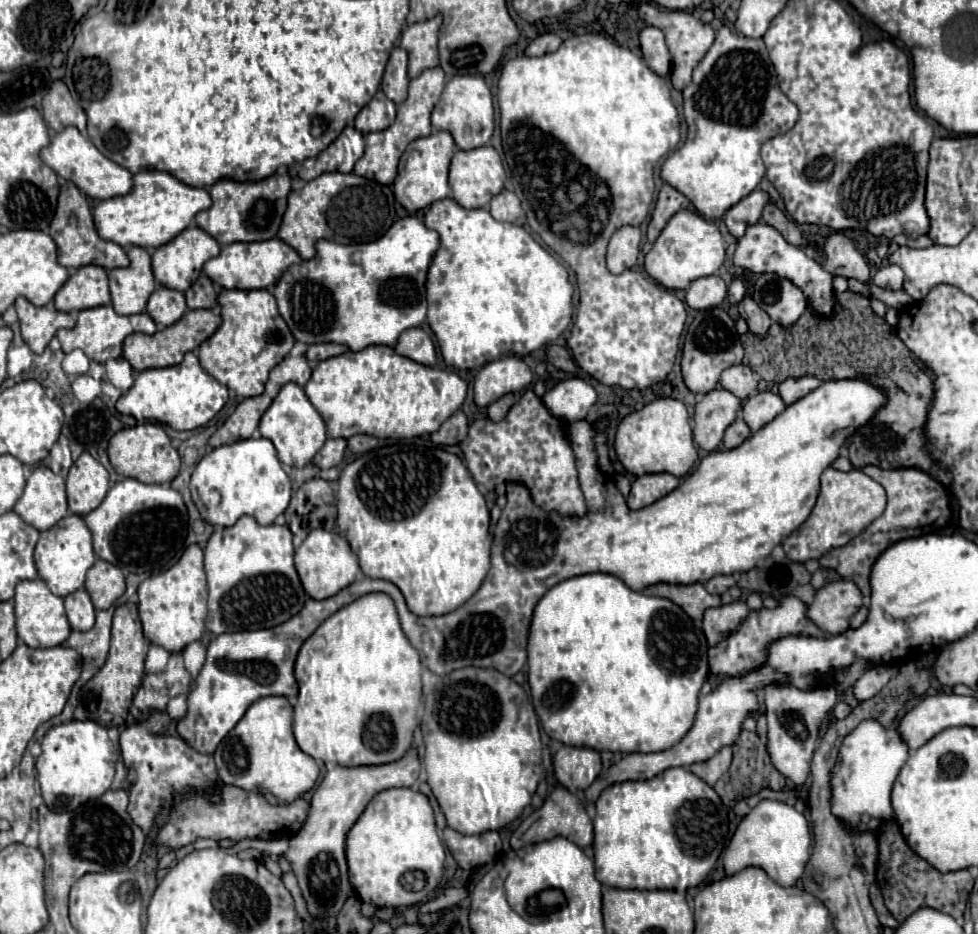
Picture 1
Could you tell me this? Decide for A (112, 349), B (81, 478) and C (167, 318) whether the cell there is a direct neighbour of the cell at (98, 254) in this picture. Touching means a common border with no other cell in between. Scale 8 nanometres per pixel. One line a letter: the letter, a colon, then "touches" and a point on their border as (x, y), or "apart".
A: apart
B: apart
C: apart

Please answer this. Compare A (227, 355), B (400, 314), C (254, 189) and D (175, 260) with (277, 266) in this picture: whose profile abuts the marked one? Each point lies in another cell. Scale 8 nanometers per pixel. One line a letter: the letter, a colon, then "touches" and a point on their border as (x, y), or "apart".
A: touches (245, 289)
B: touches (285, 270)
C: touches (248, 241)
D: touches (211, 258)

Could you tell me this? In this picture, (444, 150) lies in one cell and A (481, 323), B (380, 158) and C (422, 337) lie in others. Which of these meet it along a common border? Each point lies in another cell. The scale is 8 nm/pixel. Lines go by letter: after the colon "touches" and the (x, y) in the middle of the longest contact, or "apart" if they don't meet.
A: touches (435, 200)
B: touches (405, 149)
C: apart

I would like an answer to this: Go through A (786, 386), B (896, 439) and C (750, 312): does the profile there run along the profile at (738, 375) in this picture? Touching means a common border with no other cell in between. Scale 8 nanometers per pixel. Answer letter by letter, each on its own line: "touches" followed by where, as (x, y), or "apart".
A: apart
B: touches (752, 370)
C: apart

